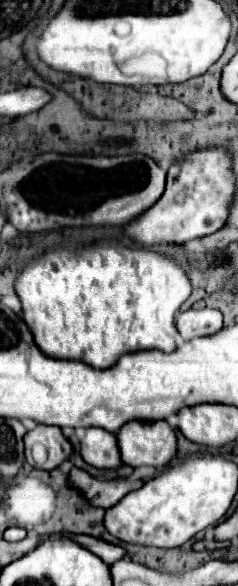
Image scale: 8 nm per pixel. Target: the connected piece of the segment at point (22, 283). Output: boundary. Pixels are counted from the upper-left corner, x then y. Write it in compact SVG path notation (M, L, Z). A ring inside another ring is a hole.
M104 242L104 244L98 244L98 246L90 246L90 248L84 248L80 254L76 248L58 248L58 250L52 250L48 254L42 254L40 258L34 258L30 260L18 274L18 282L16 282L16 294L18 298L22 300L22 306L24 306L24 322L28 324L28 328L32 330L32 336L34 336L34 342L40 350L44 350L44 354L52 356L52 358L60 358L60 360L80 360L92 368L98 368L98 370L104 370L104 368L112 368L120 356L124 354L130 354L130 352L140 352L140 350L160 350L160 352L172 352L176 348L176 326L174 326L174 314L178 312L178 308L182 306L182 302L190 296L192 292L192 286L190 286L190 280L186 278L184 270L170 258L162 256L162 254L156 254L156 252L150 252L150 250L142 250L142 248L124 248L122 244L118 242Z

